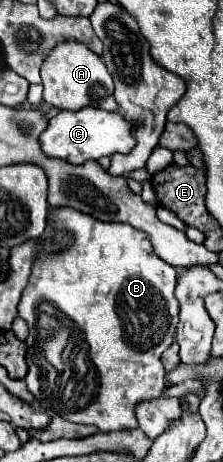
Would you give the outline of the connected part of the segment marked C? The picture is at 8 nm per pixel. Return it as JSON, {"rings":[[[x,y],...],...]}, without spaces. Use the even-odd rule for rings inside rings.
{"rings":[[[87,106],[79,112],[61,110],[57,116],[49,120],[47,128],[39,136],[39,142],[41,142],[41,150],[49,158],[61,158],[75,166],[87,160],[97,160],[101,156],[129,152],[135,144],[135,140],[131,138],[131,124],[127,124],[119,112],[107,112],[93,106]]]}

